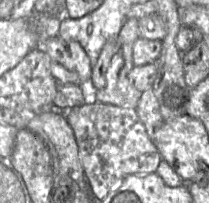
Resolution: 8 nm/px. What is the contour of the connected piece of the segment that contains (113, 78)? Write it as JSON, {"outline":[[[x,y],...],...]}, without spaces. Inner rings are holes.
{"outline":[[[127,18],[116,38],[116,47],[106,72],[106,85],[96,90],[94,98],[101,103],[136,109],[142,92],[129,81],[133,63],[133,46],[140,37],[137,18]]]}

